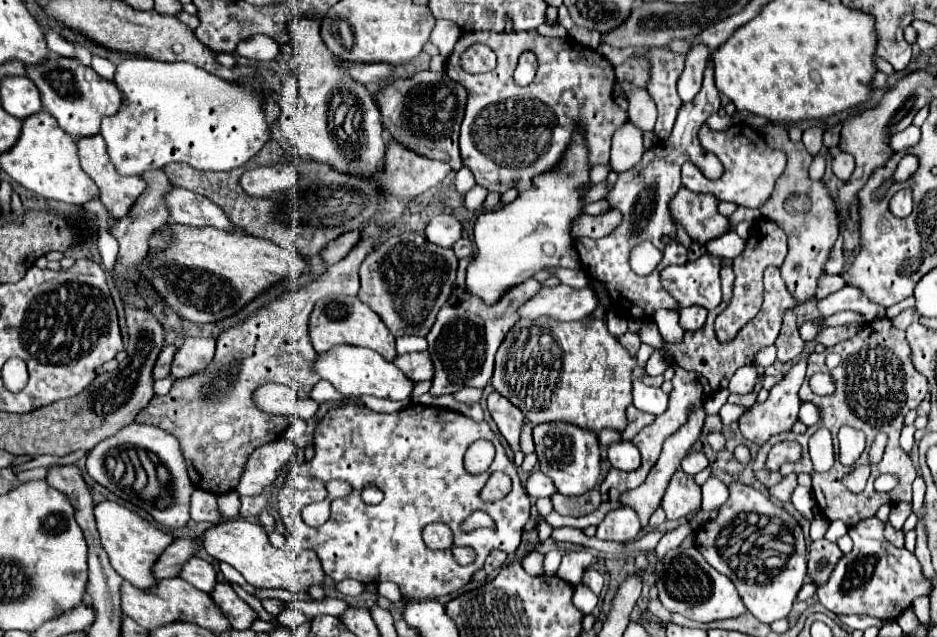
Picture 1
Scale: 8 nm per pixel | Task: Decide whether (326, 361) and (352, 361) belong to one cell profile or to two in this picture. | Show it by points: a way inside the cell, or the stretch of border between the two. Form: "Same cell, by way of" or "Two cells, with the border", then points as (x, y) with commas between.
Same cell, by way of (339, 365)

